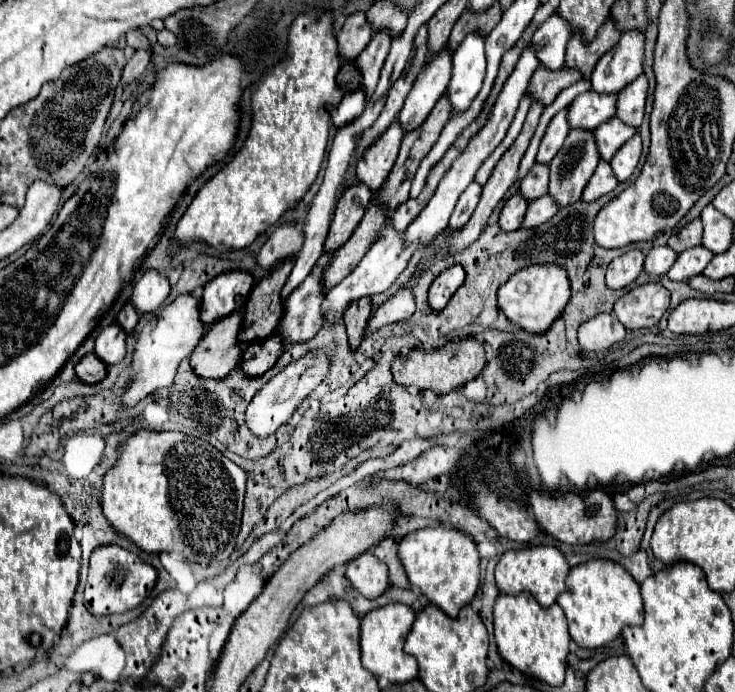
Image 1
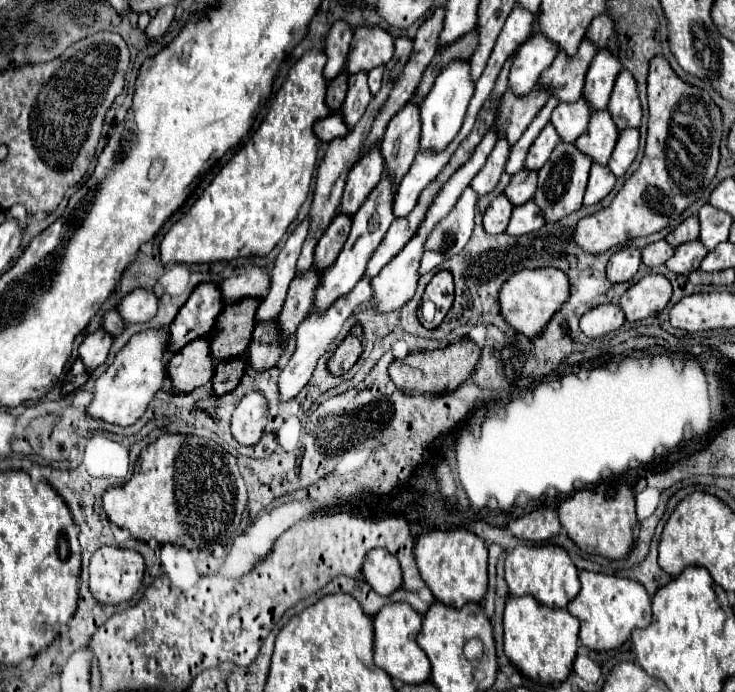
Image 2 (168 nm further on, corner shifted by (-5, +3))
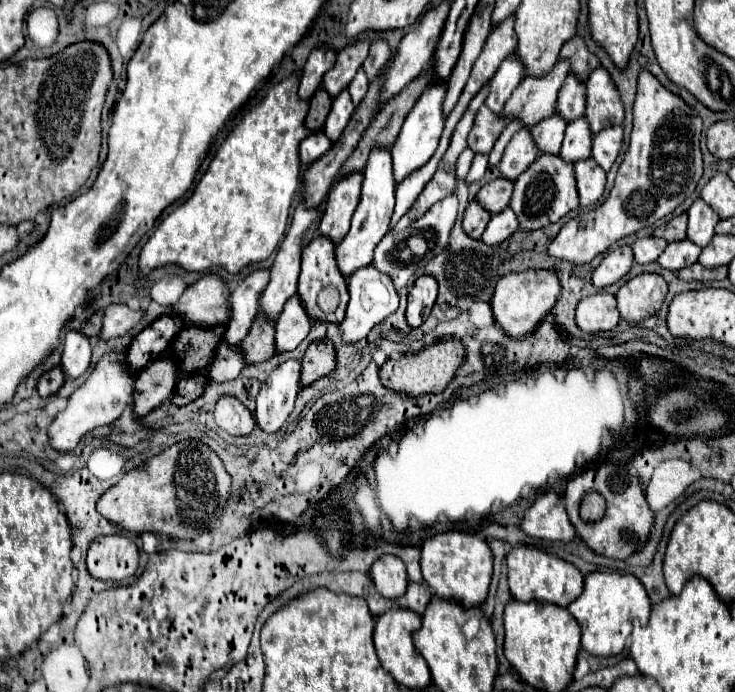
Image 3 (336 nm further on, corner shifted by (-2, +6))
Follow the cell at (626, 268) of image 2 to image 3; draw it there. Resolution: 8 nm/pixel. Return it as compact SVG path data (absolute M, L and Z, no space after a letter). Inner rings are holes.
M619 246L615 250L611 250L605 260L595 268L593 272L593 284L597 288L615 284L617 280L621 280L633 266L633 250L631 246Z

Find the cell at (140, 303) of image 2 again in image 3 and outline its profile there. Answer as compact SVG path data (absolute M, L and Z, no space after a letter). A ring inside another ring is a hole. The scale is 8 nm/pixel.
M111 304L105 308L103 316L103 340L123 336L143 318L143 310L131 310L127 304Z

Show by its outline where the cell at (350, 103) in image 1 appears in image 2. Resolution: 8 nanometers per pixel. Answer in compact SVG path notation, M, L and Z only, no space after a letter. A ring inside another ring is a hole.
M332 113L326 119L318 121L314 125L314 129L316 129L314 133L320 133L320 141L324 141L324 143L328 143L328 141L332 141L336 137L346 137L346 133L348 133L340 113Z

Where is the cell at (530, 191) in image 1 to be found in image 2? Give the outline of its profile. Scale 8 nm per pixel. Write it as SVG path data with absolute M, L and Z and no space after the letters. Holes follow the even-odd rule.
M522 169L520 173L512 175L510 183L504 189L504 195L508 197L508 201L514 207L518 207L518 205L530 201L534 197L534 191L536 191L536 171Z

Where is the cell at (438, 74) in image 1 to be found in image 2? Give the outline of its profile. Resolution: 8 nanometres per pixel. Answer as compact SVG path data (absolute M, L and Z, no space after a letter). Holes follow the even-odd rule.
M406 103L394 119L388 123L384 139L380 143L380 153L384 157L386 175L400 183L410 169L420 139L420 111L418 103Z

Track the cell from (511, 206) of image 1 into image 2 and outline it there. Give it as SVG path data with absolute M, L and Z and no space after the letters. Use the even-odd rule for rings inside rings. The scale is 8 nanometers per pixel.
M498 195L496 199L490 201L488 209L484 211L484 231L488 235L498 235L506 231L506 223L510 221L510 213L512 213L512 205L504 195Z

